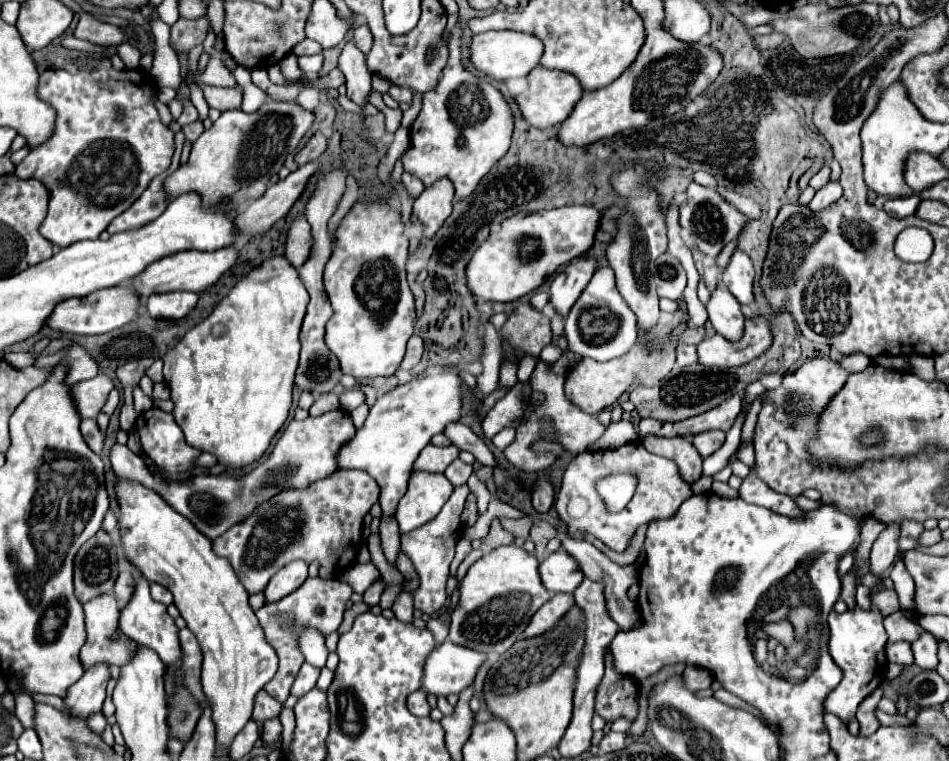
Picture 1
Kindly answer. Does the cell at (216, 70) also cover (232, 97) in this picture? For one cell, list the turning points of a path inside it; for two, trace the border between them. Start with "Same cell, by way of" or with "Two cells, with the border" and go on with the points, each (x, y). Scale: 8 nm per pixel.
Two cells, with the border (203, 89), (207, 85), (231, 88), (236, 86), (237, 84)

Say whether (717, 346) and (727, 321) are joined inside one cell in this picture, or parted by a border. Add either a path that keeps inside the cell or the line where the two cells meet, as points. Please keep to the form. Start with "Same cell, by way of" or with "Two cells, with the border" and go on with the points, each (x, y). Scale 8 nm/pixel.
Two cells, with the border (715, 333), (720, 334), (720, 336), (723, 336), (726, 340), (732, 341), (733, 343), (739, 342), (744, 337), (745, 319)

